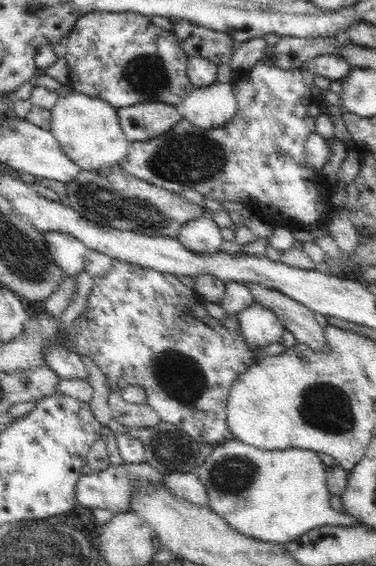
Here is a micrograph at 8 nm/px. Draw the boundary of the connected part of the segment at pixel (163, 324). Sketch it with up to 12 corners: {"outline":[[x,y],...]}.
{"outline":[[113,260],[68,339],[197,443],[257,355],[170,274]]}

